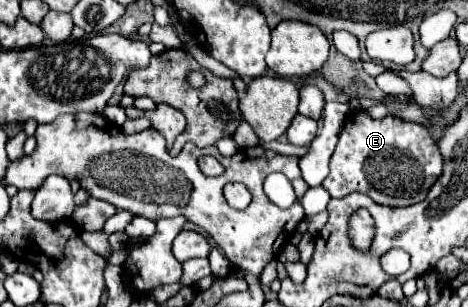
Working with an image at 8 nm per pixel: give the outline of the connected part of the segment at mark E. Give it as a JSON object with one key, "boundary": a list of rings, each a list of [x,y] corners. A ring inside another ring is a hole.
{"boundary":[[[351,110],[329,160],[329,176],[323,180],[323,188],[331,198],[361,192],[383,206],[407,207],[425,200],[441,174],[443,156],[425,126],[393,116],[373,120],[365,110]]]}

